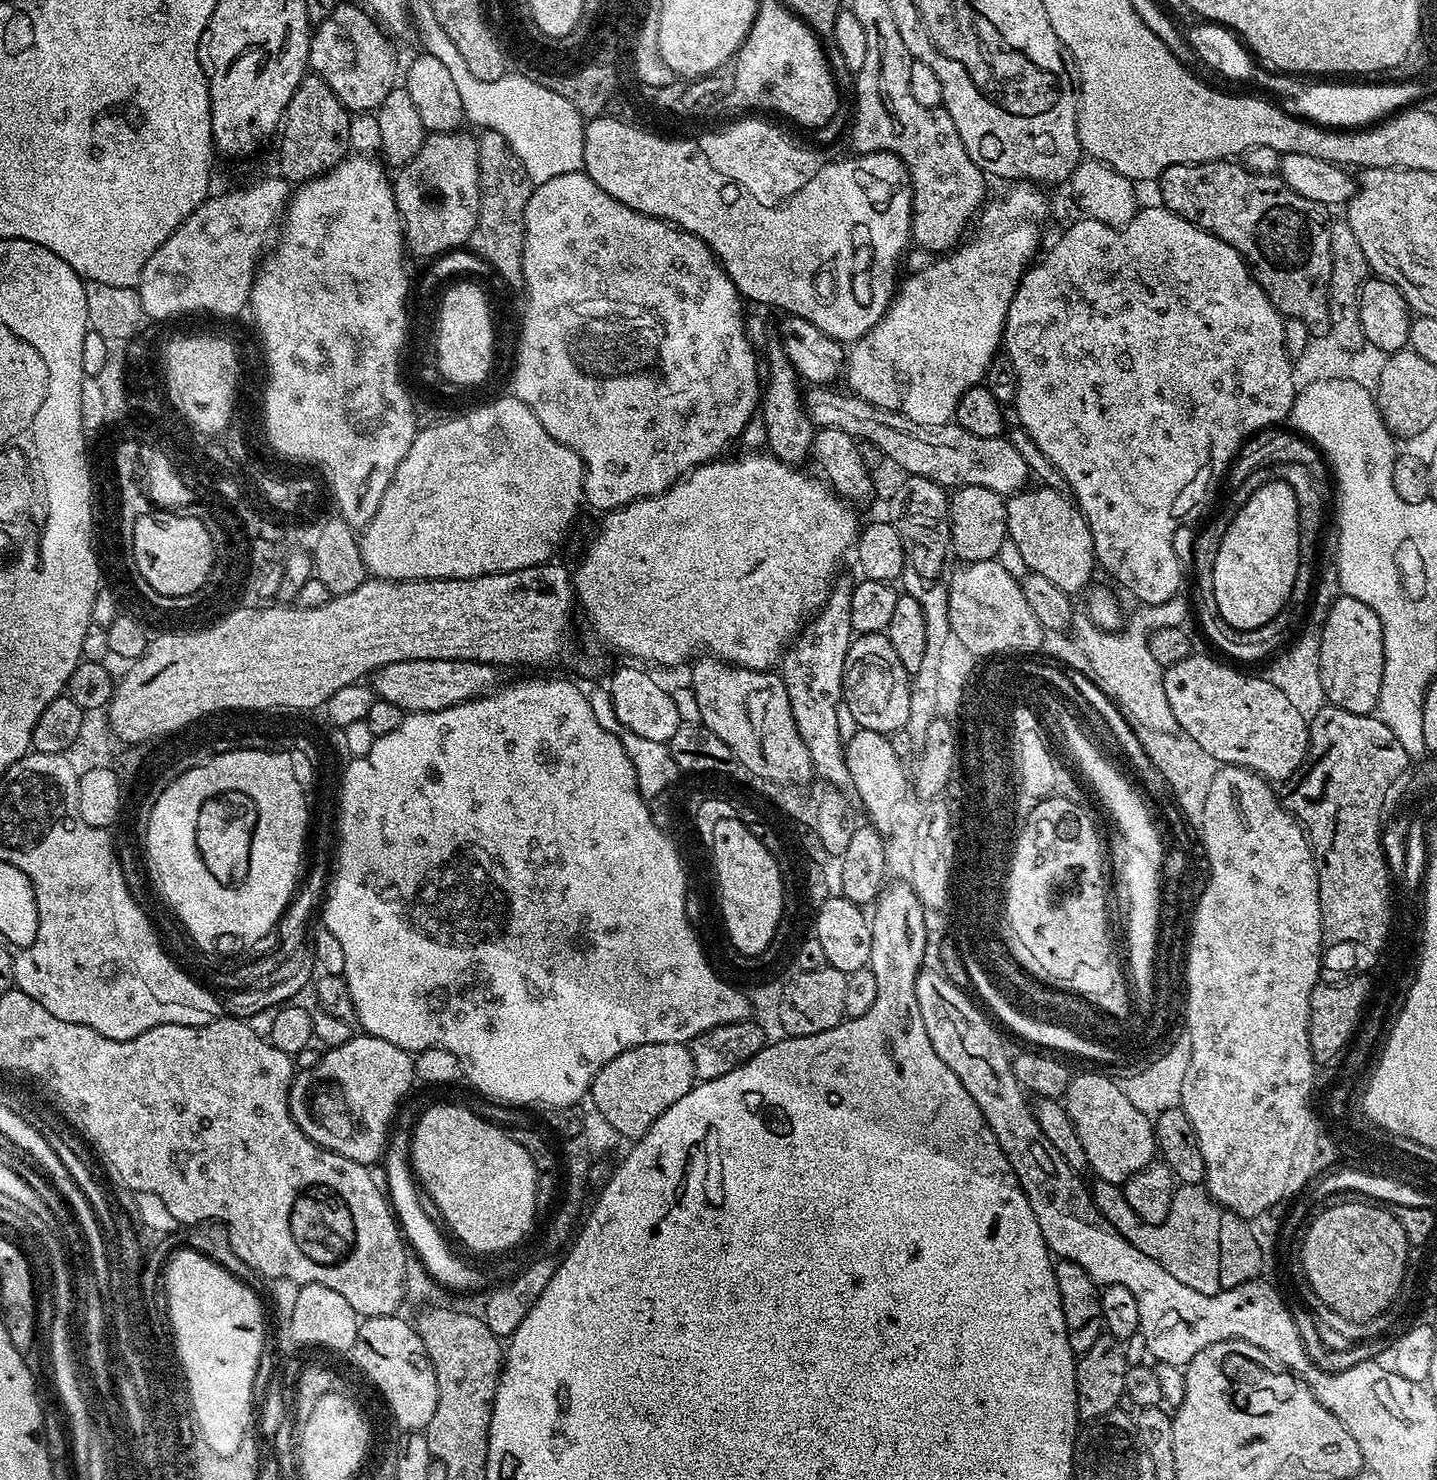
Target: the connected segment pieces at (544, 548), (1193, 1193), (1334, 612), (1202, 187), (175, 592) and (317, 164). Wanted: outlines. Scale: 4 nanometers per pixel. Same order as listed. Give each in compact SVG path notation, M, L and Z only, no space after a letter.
M507 394L507 395L508 395L508 396L504 396L504 397L502 397L502 398L501 398L501 400L492 400L492 401L490 401L490 402L489 402L489 404L480 404L480 405L478 405L478 406L477 406L477 408L472 408L472 409L470 409L470 410L469 410L469 412L464 412L464 413L462 413L462 414L461 414L461 416L456 416L456 417L454 417L454 418L453 418L453 420L451 420L451 418L445 418L445 419L443 419L443 420L441 420L441 421L440 421L440 423L439 423L439 424L432 424L432 425L431 425L431 426L430 426L430 427L428 427L428 428L422 428L422 429L419 429L419 431L417 431L417 433L416 433L416 437L415 437L415 438L414 438L414 442L413 442L413 443L412 443L412 445L411 445L411 446L410 446L410 450L406 450L406 458L402 458L402 462L401 462L401 463L400 463L400 465L399 465L399 466L398 466L398 470L394 470L394 478L393 478L393 479L392 479L392 481L391 481L391 482L390 482L390 486L386 486L386 494L382 494L382 502L381 502L381 503L380 503L380 505L379 505L379 506L378 506L378 510L377 510L377 511L376 511L376 513L375 513L375 514L374 514L374 518L370 518L370 522L369 522L369 523L368 523L368 525L367 525L367 526L366 526L366 527L365 527L365 528L363 528L363 529L362 529L362 531L361 531L361 532L360 532L360 533L359 533L359 536L358 536L358 551L359 551L359 554L360 554L360 559L361 559L361 561L362 561L362 563L363 563L363 565L364 565L364 567L365 567L365 568L367 568L367 569L368 569L368 571L369 571L369 573L371 573L371 575L372 575L372 576L373 576L373 577L375 577L375 579L378 579L378 580L394 580L394 581L398 581L398 580L469 580L469 579L470 579L470 578L474 578L474 577L475 577L475 576L485 576L485 575L486 575L486 574L498 574L498 573L499 573L499 572L509 572L509 571L510 571L510 570L522 570L522 569L523 569L523 568L529 568L529 567L530 567L530 566L534 566L534 565L535 565L535 564L546 564L546 563L549 563L549 561L551 561L551 560L552 560L552 559L553 559L553 557L555 557L555 556L552 556L552 555L554 555L554 554L555 554L555 552L556 552L556 547L558 547L558 546L559 546L559 544L560 544L560 539L562 539L562 538L563 538L563 536L564 536L564 535L566 535L566 534L567 534L567 532L568 532L568 527L570 527L570 526L571 526L571 524L572 524L572 519L574 519L574 518L575 518L575 516L576 516L576 511L578 511L578 510L579 510L579 508L580 508L580 504L581 504L581 508L582 508L582 501L583 501L583 500L584 500L584 464L583 464L583 463L582 463L582 461L580 461L580 459L579 459L579 458L578 458L578 454L577 454L577 453L576 453L576 452L575 452L575 451L574 451L574 450L570 450L570 449L569 449L569 448L567 448L567 447L566 447L566 446L562 446L562 445L561 445L561 444L560 444L560 443L559 443L559 442L558 442L558 441L557 441L557 440L555 440L555 439L554 439L554 438L550 438L550 434L546 434L546 430L542 430L542 422L538 422L538 418L534 418L534 414L533 414L533 413L532 413L532 411L531 411L531 410L529 410L529 408L528 408L528 407L527 407L527 406L526 406L526 405L525 405L525 404L524 404L524 403L523 403L523 402L521 402L521 400L517 400L517 399L516 399L516 397L515 397L515 395L512 395L512 394Z
M1099 1178L1090 1184L1092 1201L1098 1206L1100 1213L1142 1254L1150 1254L1178 1282L1186 1282L1190 1290L1198 1290L1198 1294L1214 1294L1219 1292L1218 1278L1218 1226L1221 1209L1215 1200L1208 1195L1207 1187L1199 1184L1180 1184L1173 1191L1170 1214L1159 1222L1149 1222L1145 1217L1134 1214L1130 1202L1126 1202L1121 1185L1111 1184Z
M1343 594L1337 597L1329 606L1328 613L1322 616L1320 630L1320 673L1324 698L1331 707L1367 716L1378 702L1382 686L1382 622L1366 602L1358 602L1358 598Z
M1231 159L1211 160L1205 164L1179 164L1170 166L1158 177L1159 203L1178 214L1186 222L1214 234L1226 242L1248 262L1252 275L1280 315L1298 318L1306 326L1309 337L1327 337L1330 333L1328 309L1328 283L1330 282L1330 219L1321 205L1294 194L1279 175L1249 172L1240 162Z
M149 510L147 514L138 518L133 532L133 554L138 570L142 572L142 578L146 578L146 582L155 591L166 596L190 595L207 583L212 573L212 538L208 528L198 518L182 516L177 512Z
M305 74L290 98L288 109L284 111L282 127L278 132L278 141L280 140L279 175L293 185L299 186L306 180L312 180L315 176L321 176L324 172L330 171L338 161L349 155L351 121L352 116L348 109L340 101L338 94L334 94L334 90L330 90L330 86L326 86L323 78L315 74Z

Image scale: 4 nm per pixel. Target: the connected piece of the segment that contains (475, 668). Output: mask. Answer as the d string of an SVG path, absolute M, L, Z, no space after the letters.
M407 660L390 662L370 676L370 687L379 699L394 702L405 712L437 712L491 693L497 687L497 669L473 660Z

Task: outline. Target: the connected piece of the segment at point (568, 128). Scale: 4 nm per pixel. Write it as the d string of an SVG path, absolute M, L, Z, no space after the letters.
M464 72L456 76L454 82L458 95L462 98L464 115L469 121L481 124L481 129L502 134L504 141L514 150L522 162L526 174L533 185L558 178L558 174L579 172L584 167L584 124L579 110L556 94L554 90L538 82L528 84L527 80L504 80L494 82L464 82L474 84L476 90L462 90Z

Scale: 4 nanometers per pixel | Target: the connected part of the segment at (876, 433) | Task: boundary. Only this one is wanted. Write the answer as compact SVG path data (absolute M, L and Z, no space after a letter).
M812 386L803 393L801 403L804 412L817 429L836 429L845 431L857 441L866 440L874 443L882 450L885 459L900 466L902 471L909 475L930 478L936 484L952 490L966 485L985 486L996 493L1009 496L1021 491L1026 485L1028 464L1021 452L1010 442L1007 437L995 436L994 438L979 438L976 434L962 430L960 425L949 422L942 426L922 426L913 419L898 414L885 407L874 406L855 394L840 394L826 386Z

